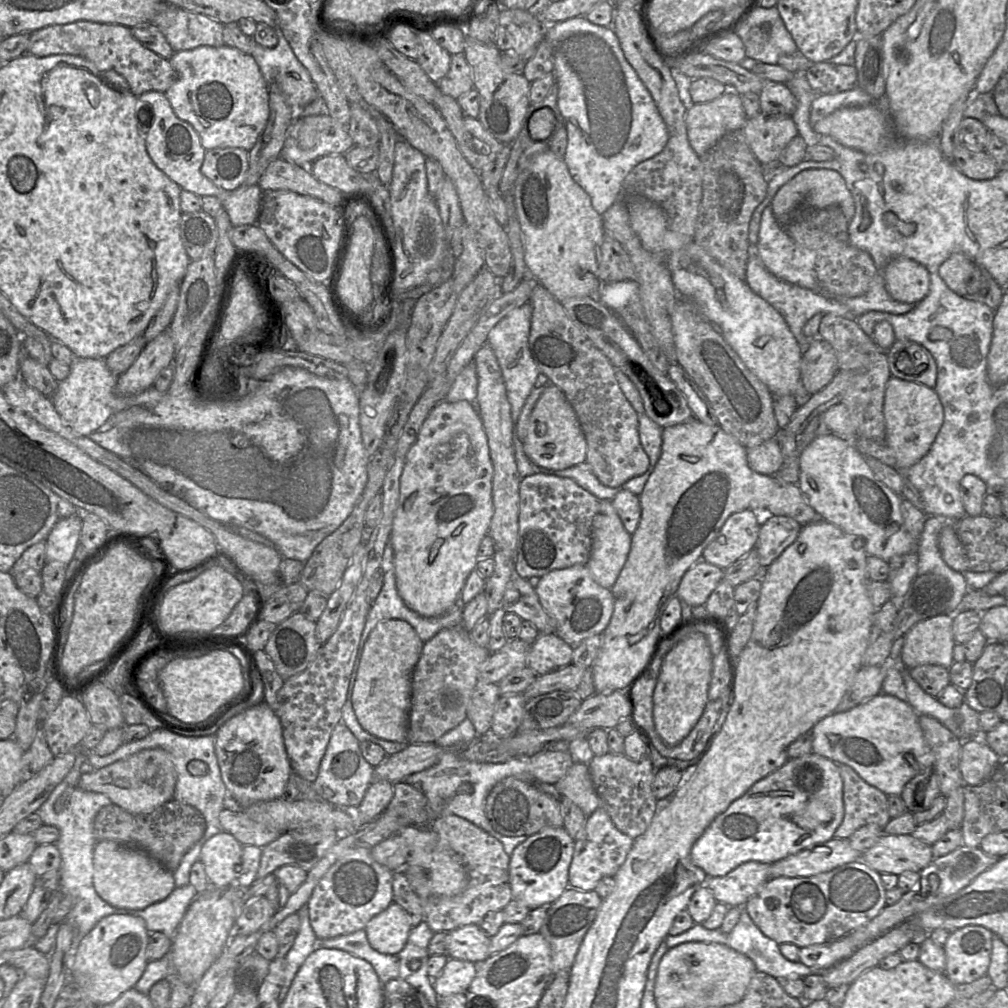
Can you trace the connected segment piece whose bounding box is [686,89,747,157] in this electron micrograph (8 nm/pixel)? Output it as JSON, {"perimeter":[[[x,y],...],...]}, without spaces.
{"perimeter":[[[728,89],[720,97],[694,104],[686,112],[691,147],[703,157],[725,134],[743,129],[747,121],[741,95]]]}

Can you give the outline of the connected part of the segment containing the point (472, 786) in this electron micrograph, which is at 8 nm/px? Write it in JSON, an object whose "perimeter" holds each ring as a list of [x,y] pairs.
{"perimeter":[[[465,718],[458,726],[446,732],[434,742],[442,747],[444,753],[440,760],[432,767],[412,774],[398,783],[406,783],[420,789],[429,803],[431,811],[431,824],[439,815],[456,815],[464,818],[490,835],[498,839],[507,855],[511,855],[514,849],[523,843],[528,836],[508,837],[497,833],[491,826],[485,814],[486,798],[493,787],[507,777],[516,777],[529,783],[541,791],[560,800],[561,794],[555,785],[542,783],[530,773],[529,759],[511,759],[504,763],[477,763],[463,757],[463,752],[480,737],[469,718]]]}

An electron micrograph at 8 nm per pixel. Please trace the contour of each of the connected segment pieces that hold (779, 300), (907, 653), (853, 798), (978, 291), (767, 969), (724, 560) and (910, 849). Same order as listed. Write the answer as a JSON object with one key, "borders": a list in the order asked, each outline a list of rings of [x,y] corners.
{"borders":[[[[751,246],[745,280],[753,292],[767,301],[783,316],[790,331],[795,336],[799,345],[803,348],[807,345],[807,343],[809,343],[809,338],[807,338],[803,333],[803,327],[814,315],[834,314],[847,319],[855,319],[855,315],[853,315],[843,304],[826,298],[817,292],[788,283],[774,276],[766,269],[760,258],[755,253],[754,248]]],[[[942,614],[916,624],[904,637],[901,663],[908,669],[939,665],[946,669],[954,663],[953,616]]],[[[836,765],[843,781],[844,818],[834,838],[849,839],[857,829],[868,824],[883,829],[891,819],[888,796],[865,782],[850,766]]],[[[952,254],[940,265],[939,275],[952,291],[963,298],[981,302],[992,309],[1001,304],[1004,289],[983,266],[967,255]]],[[[742,908],[741,916],[737,925],[730,933],[723,933],[720,929],[709,930],[702,924],[694,923],[693,927],[688,931],[671,936],[665,939],[669,949],[686,942],[704,942],[704,943],[720,943],[724,944],[742,954],[748,956],[755,964],[757,972],[769,974],[775,978],[805,978],[814,973],[814,970],[801,962],[792,962],[788,960],[780,951],[779,944],[773,939],[767,937],[759,927],[753,922],[748,912]]],[[[751,509],[733,513],[726,520],[716,538],[709,543],[702,552],[701,560],[713,564],[721,569],[726,569],[748,552],[756,548],[760,533],[760,525]]],[[[883,833],[879,841],[862,854],[861,860],[879,873],[896,874],[899,876],[906,871],[920,872],[933,859],[931,845],[915,838],[911,834],[885,835]]]]}

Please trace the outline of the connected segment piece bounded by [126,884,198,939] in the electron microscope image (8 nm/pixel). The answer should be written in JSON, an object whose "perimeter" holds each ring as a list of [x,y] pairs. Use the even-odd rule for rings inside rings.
{"perimeter":[[[190,884],[175,887],[162,901],[139,910],[127,909],[126,914],[142,918],[149,933],[161,932],[172,939],[186,910],[197,895],[198,892]]]}

